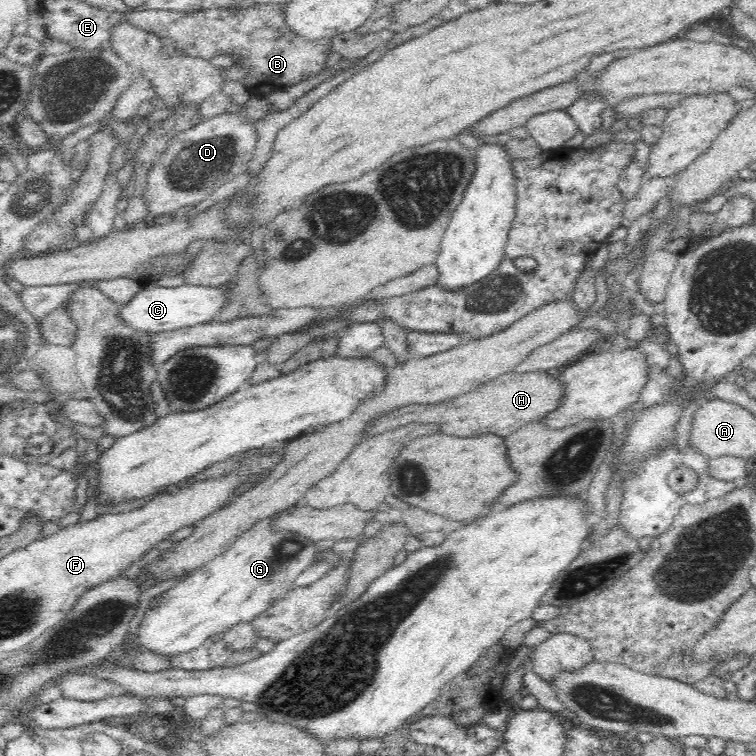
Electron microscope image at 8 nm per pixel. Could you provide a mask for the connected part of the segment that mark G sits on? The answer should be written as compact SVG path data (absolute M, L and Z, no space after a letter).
M275 515L260 519L244 531L208 565L192 571L174 588L162 593L162 600L146 610L136 634L137 652L149 650L171 657L196 650L212 637L223 635L242 622L252 623L293 589L296 578L312 566L316 543L287 530L270 530Z

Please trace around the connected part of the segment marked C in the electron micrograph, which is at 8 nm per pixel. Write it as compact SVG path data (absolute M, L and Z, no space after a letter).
M180 285L176 287L152 286L134 290L130 302L119 305L117 315L124 324L148 333L163 333L189 326L210 323L226 304L228 291L216 286Z

